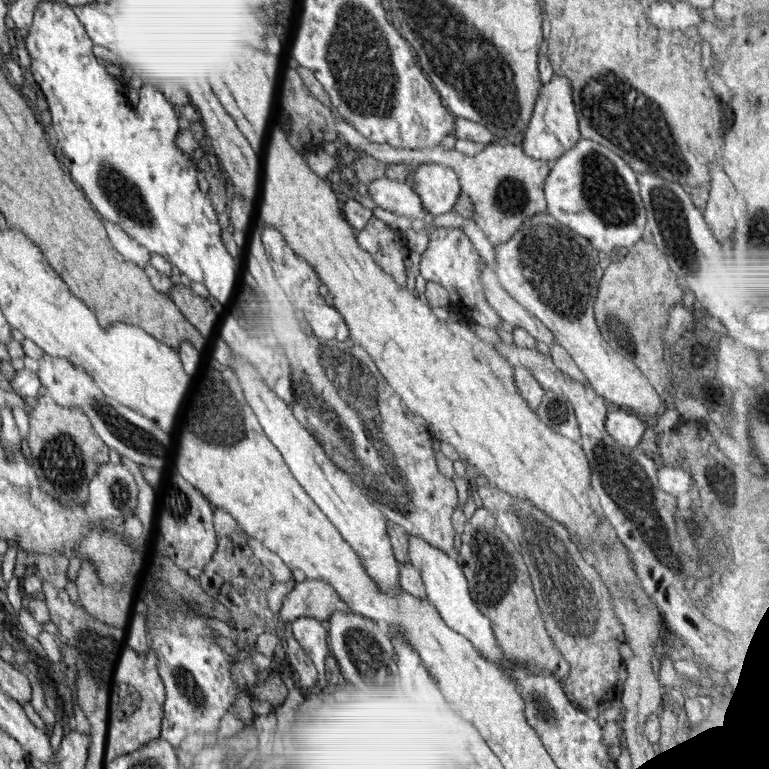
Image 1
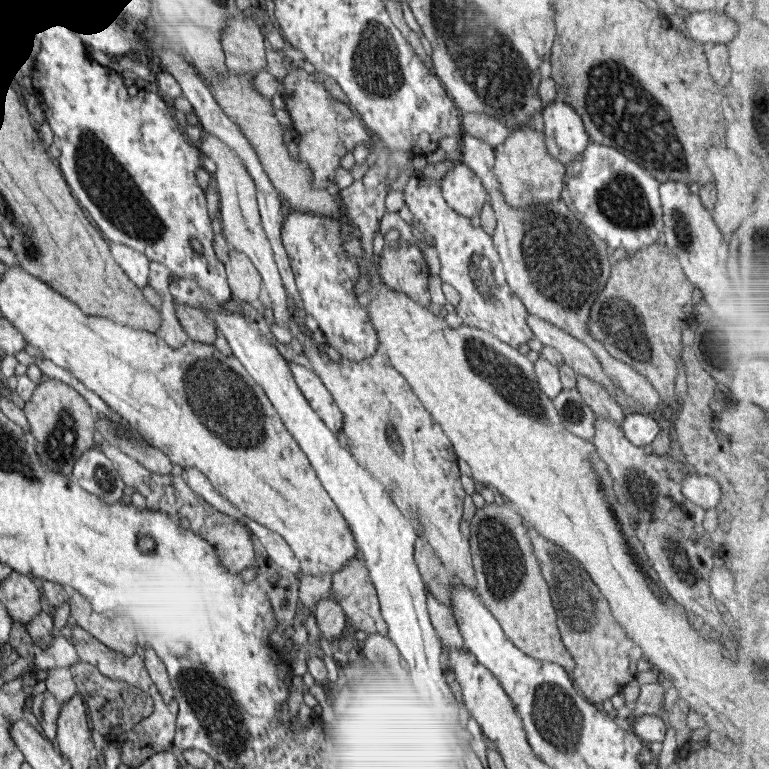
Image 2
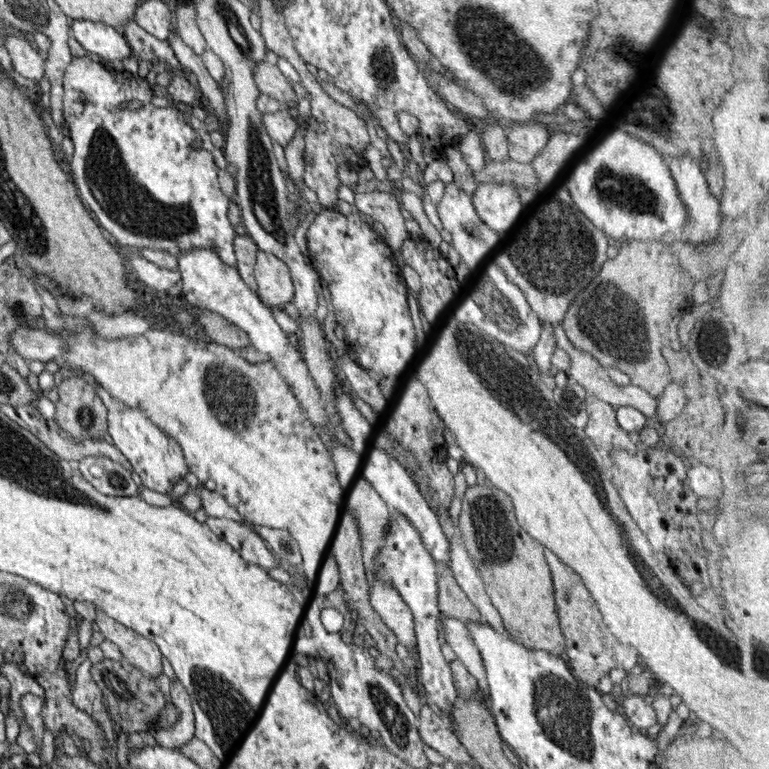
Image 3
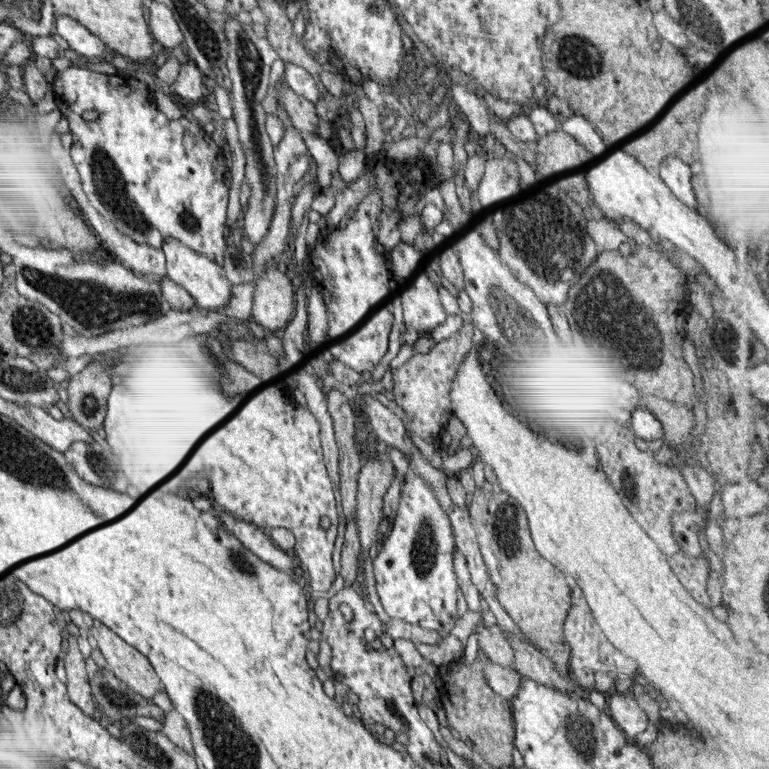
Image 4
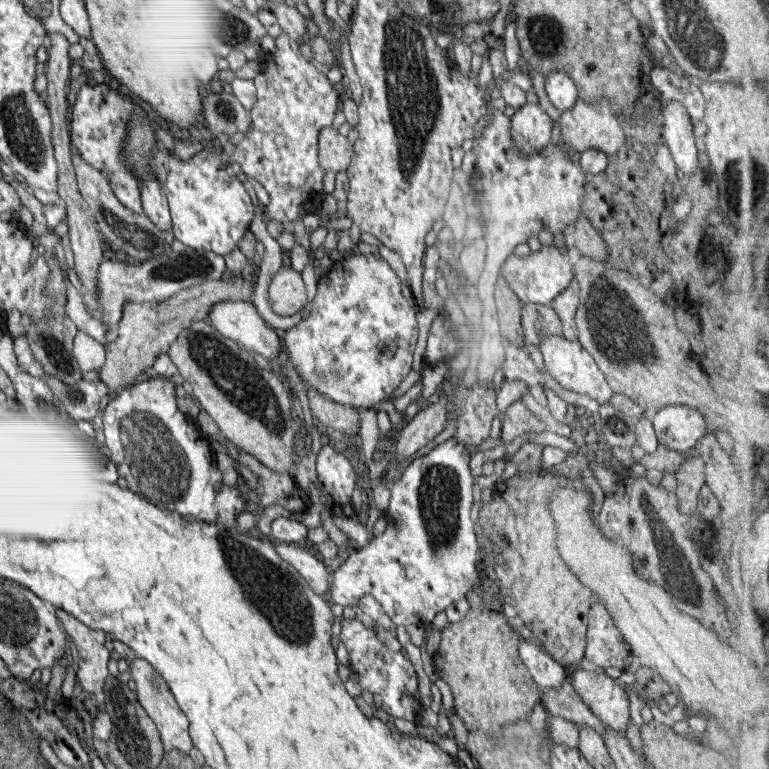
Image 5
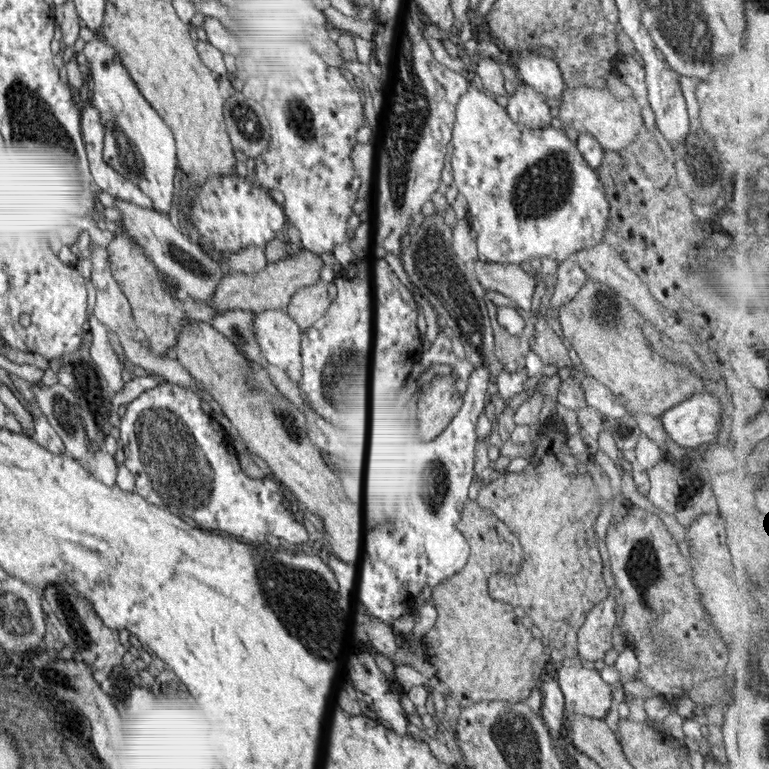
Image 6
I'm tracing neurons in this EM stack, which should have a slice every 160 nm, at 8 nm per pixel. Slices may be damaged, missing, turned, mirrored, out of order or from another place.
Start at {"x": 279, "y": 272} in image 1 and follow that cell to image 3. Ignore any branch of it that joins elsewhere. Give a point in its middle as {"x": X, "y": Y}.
{"x": 367, "y": 285}

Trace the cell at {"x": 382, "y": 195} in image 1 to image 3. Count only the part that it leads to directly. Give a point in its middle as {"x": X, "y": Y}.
{"x": 483, "y": 297}

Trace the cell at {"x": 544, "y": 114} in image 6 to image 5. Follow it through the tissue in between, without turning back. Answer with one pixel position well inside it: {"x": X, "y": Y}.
{"x": 531, "y": 128}

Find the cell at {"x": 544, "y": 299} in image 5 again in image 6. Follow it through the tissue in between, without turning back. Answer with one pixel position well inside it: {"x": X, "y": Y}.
{"x": 509, "y": 280}

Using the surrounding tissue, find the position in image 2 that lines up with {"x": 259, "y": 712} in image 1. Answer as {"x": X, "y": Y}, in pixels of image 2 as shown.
{"x": 272, "y": 715}

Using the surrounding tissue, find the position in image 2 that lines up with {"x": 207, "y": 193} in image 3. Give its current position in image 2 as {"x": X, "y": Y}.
{"x": 196, "y": 192}

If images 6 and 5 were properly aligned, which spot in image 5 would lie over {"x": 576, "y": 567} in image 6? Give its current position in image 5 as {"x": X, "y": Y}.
{"x": 585, "y": 568}

